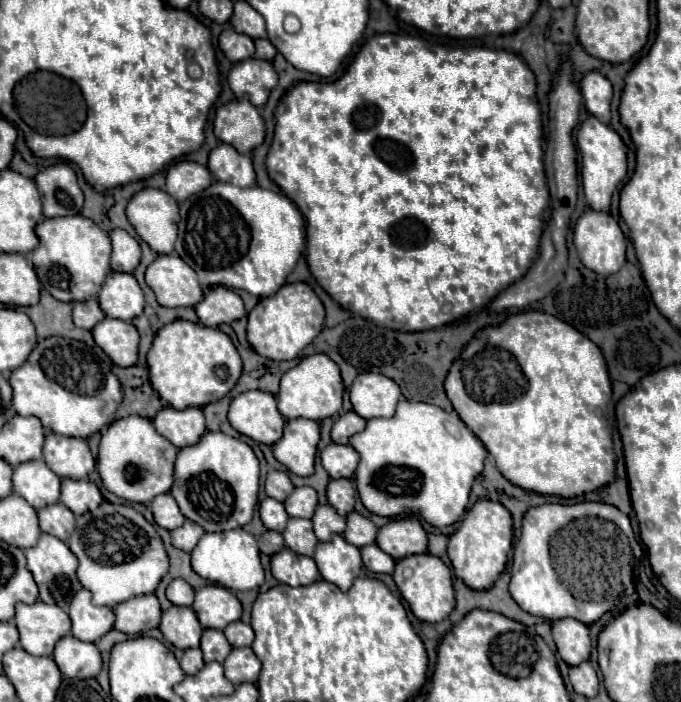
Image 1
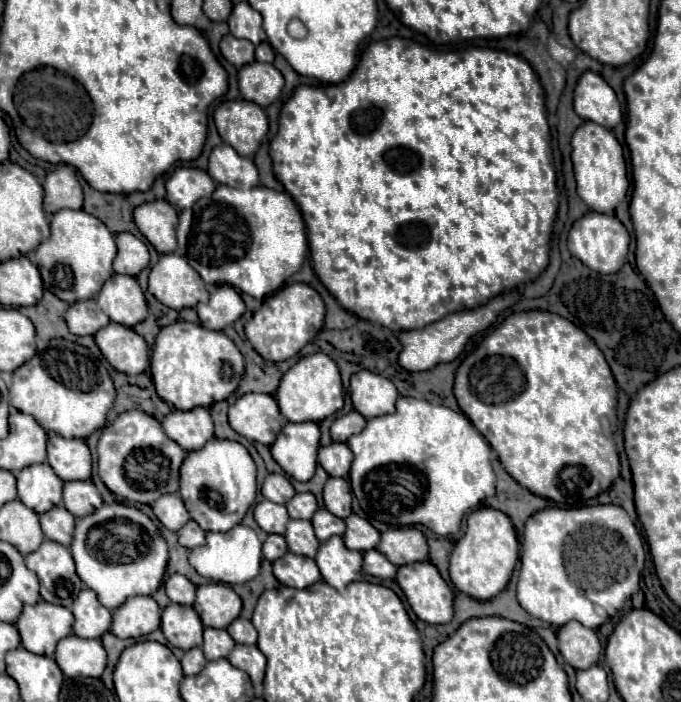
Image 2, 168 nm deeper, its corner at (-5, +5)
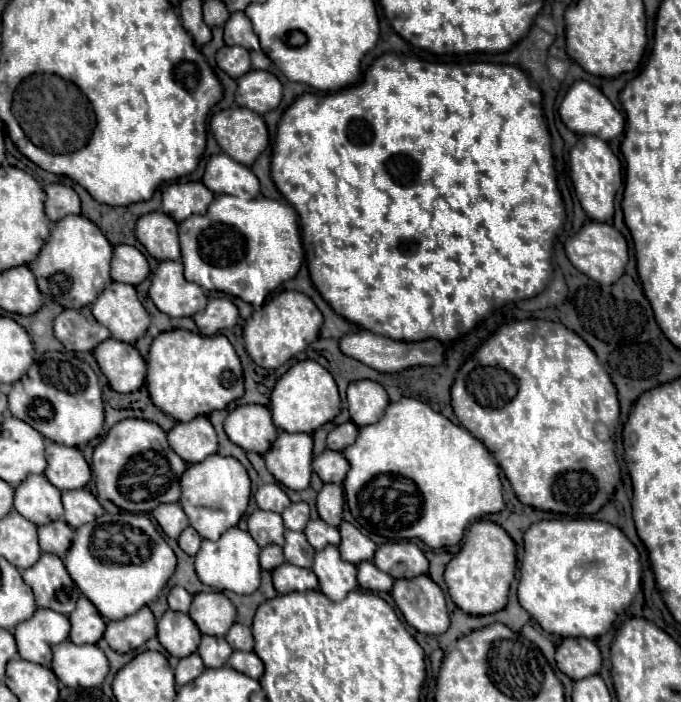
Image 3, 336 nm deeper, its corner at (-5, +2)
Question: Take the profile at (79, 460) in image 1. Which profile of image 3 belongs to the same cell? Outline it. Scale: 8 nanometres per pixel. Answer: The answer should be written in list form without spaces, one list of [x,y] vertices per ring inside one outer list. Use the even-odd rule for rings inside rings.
[[[47,442],[45,448],[47,458],[47,480],[59,490],[77,490],[87,486],[91,480],[89,464],[77,448],[69,448],[63,444]]]

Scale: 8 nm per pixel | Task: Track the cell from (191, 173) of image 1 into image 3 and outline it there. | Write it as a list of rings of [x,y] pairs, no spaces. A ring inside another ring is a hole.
[[[201,182],[171,184],[163,192],[163,212],[175,222],[181,222],[191,214],[205,216],[211,200],[213,192],[209,192]]]

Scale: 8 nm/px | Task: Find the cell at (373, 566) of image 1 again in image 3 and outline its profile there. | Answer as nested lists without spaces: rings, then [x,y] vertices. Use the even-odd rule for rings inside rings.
[[[373,562],[357,564],[357,582],[361,588],[371,592],[389,592],[393,586],[393,578],[381,572]]]

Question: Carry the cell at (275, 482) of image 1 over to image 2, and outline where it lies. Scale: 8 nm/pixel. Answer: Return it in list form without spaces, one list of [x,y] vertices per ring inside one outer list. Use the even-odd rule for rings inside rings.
[[[269,473],[263,483],[263,495],[265,495],[265,499],[269,499],[273,503],[285,505],[295,493],[297,491],[293,489],[289,477],[283,473]]]

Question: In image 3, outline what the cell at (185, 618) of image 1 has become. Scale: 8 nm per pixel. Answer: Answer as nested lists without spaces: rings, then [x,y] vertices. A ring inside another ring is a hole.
[[[167,610],[157,622],[157,640],[171,656],[185,658],[197,650],[201,632],[193,628],[193,620],[187,614]]]

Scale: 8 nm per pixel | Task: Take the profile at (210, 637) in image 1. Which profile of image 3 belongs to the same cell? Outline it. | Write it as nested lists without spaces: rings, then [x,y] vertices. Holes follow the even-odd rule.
[[[203,636],[197,654],[201,656],[201,660],[205,662],[207,668],[221,668],[227,664],[229,656],[231,656],[233,648],[227,644],[225,638],[217,638],[217,636]]]

